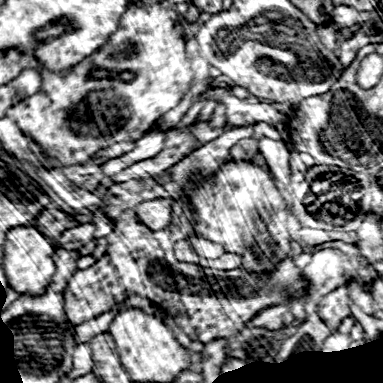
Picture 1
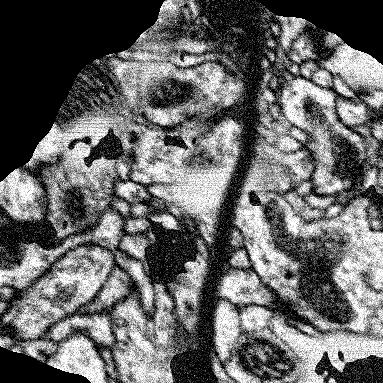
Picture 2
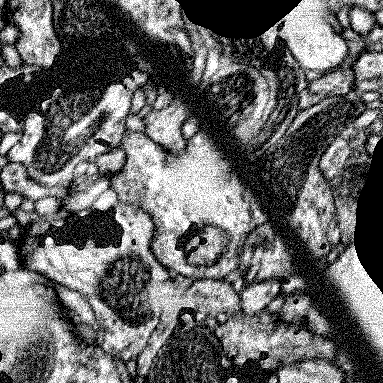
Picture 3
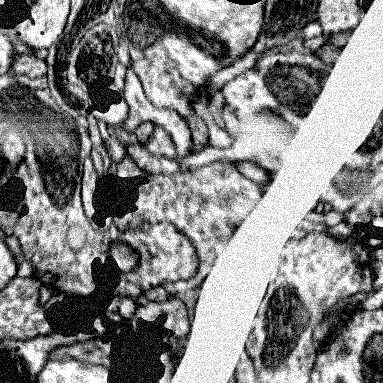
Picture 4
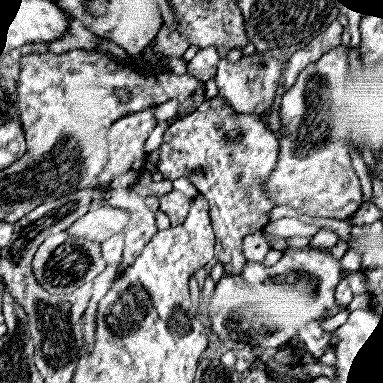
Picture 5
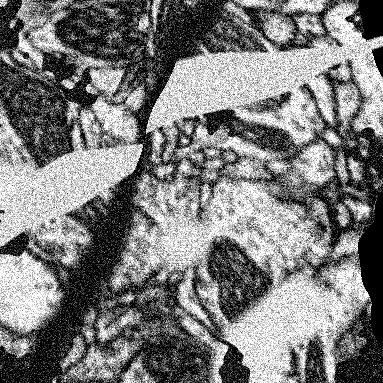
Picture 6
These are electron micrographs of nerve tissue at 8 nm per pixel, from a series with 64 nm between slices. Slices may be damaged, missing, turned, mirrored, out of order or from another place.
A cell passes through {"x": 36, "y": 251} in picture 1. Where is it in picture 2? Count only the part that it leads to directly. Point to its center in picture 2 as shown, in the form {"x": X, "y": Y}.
{"x": 20, "y": 196}

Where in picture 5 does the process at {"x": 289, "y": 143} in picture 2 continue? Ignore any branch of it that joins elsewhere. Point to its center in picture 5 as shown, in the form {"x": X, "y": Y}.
{"x": 256, "y": 246}

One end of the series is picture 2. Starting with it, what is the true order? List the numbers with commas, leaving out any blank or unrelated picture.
2, 5, 3, 4, 6, 1

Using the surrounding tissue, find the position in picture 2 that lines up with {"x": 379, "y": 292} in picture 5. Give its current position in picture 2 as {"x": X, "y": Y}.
{"x": 316, "y": 47}

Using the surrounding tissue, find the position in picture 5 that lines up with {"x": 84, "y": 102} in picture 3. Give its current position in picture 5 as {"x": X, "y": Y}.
{"x": 245, "y": 315}

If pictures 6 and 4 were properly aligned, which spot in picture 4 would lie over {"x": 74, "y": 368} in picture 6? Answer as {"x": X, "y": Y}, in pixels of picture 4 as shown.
{"x": 89, "y": 346}

